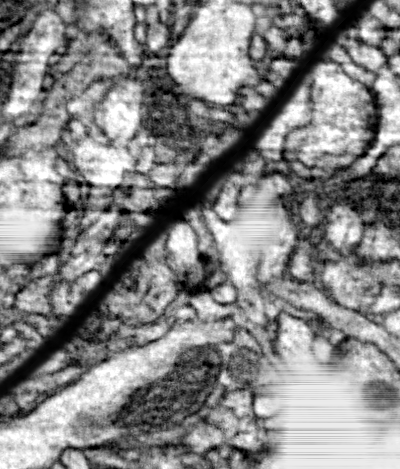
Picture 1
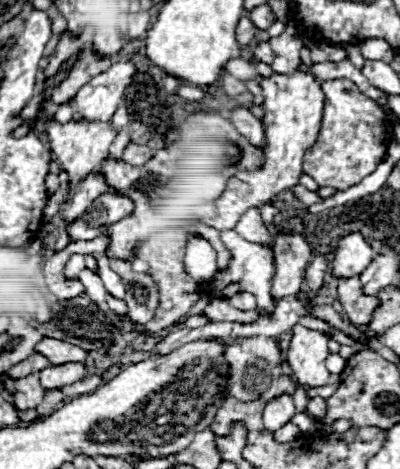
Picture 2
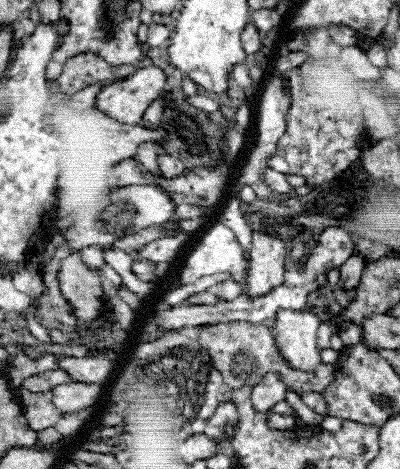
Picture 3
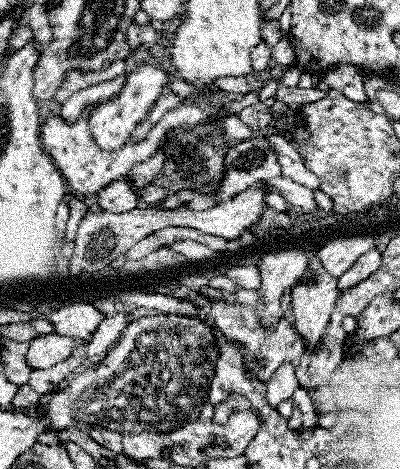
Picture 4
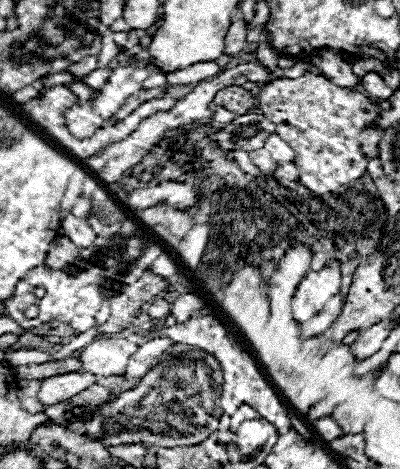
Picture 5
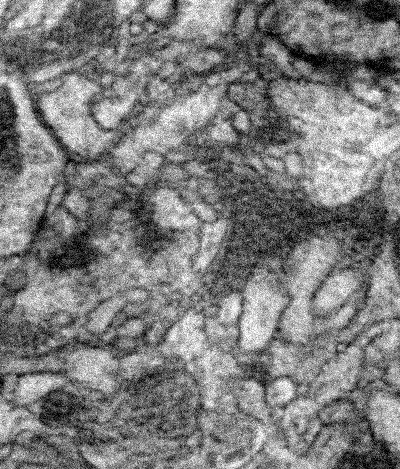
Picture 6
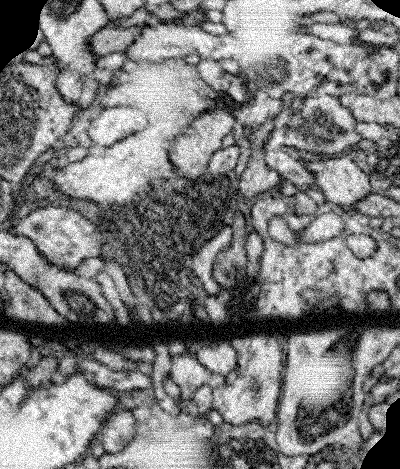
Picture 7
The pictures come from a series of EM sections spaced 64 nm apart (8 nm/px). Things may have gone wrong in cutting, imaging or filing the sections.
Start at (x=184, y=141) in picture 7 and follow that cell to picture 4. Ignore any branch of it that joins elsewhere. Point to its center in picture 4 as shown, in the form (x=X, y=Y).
(x=284, y=262)

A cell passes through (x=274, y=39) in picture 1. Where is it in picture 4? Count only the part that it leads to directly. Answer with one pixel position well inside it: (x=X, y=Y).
(x=272, y=33)

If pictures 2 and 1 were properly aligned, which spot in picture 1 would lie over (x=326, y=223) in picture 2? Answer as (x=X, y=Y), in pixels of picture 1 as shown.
(x=311, y=205)

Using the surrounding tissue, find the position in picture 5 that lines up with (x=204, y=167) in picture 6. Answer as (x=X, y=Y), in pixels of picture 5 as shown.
(x=181, y=170)

